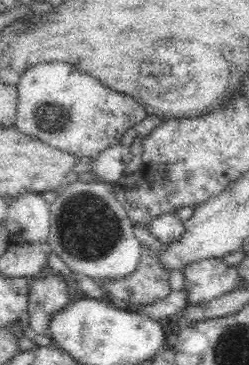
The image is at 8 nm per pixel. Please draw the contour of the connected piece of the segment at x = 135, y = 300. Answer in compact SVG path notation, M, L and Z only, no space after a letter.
M147 249L137 268L125 279L103 278L95 282L105 289L107 296L111 293L118 304L136 308L143 304L153 304L157 300L165 300L173 291L169 285L169 276L169 269L161 265L157 252Z

